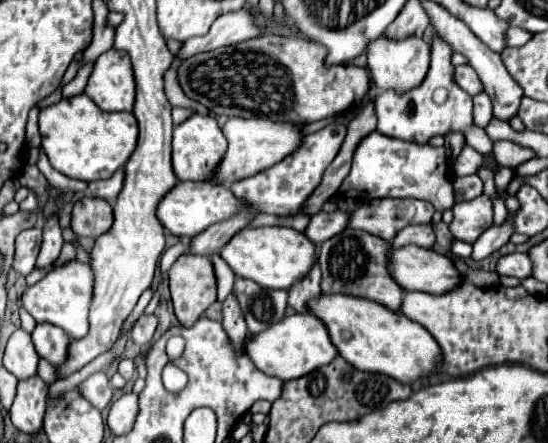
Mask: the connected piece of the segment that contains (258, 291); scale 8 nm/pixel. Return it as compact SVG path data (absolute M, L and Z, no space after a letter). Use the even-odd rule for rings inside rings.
M235 279L231 293L239 301L249 333L261 333L285 317L287 293L281 289L265 289L249 279Z

